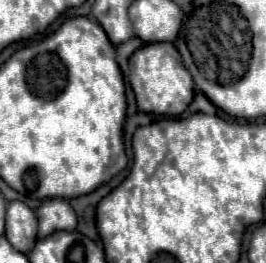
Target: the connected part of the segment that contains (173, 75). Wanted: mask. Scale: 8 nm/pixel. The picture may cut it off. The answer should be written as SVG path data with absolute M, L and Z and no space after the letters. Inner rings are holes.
M145 45L137 49L129 59L129 83L137 97L137 107L145 113L177 117L181 115L193 99L193 77L181 63L179 51L167 45Z

